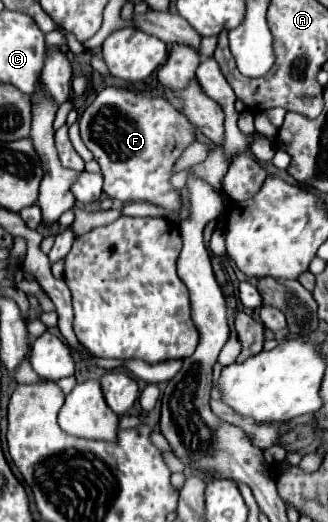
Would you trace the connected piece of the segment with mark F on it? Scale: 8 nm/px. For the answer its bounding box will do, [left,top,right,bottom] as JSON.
[80,88,194,216]

